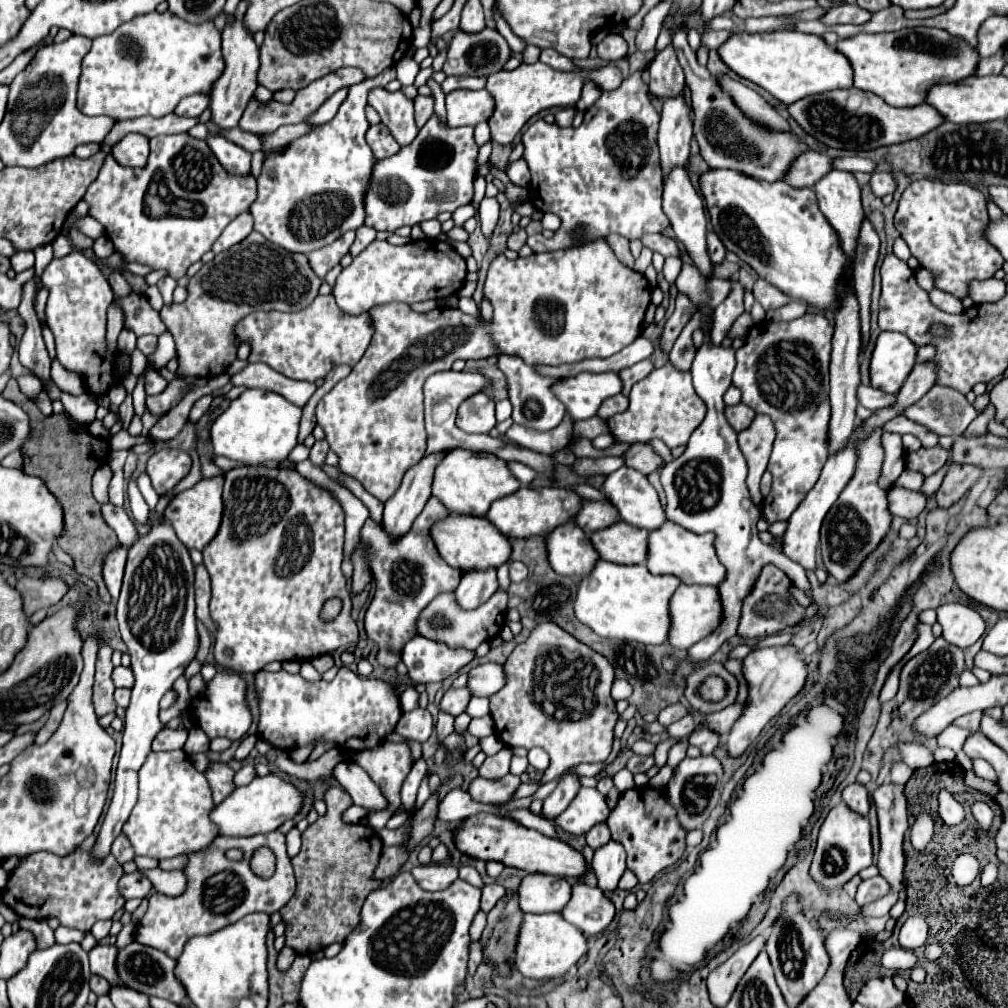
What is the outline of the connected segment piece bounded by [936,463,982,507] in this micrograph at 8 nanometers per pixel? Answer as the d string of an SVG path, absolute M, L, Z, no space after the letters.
M950 463L948 473L946 473L946 477L936 493L938 505L940 507L954 505L966 491L970 491L970 487L980 479L980 475L982 475L980 467Z

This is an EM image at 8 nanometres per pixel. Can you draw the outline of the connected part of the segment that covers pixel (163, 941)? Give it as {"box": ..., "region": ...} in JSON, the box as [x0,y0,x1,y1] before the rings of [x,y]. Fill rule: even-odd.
{"box":[136,831,294,959],"region":[[[270,831],[262,835],[252,835],[252,837],[218,837],[214,843],[206,849],[200,851],[198,855],[188,855],[190,863],[186,867],[188,875],[188,889],[180,897],[166,897],[162,893],[152,893],[150,895],[150,905],[142,921],[138,923],[136,929],[136,941],[154,949],[164,951],[168,957],[178,959],[186,941],[196,937],[196,935],[208,935],[214,933],[226,925],[236,923],[248,913],[274,913],[284,907],[290,897],[294,895],[294,871],[290,865],[290,857],[286,855],[286,837],[280,831]],[[256,847],[270,847],[276,855],[276,873],[270,879],[256,877],[250,871],[250,857],[256,851]],[[228,849],[240,849],[244,857],[240,861],[230,861],[226,859]]]}

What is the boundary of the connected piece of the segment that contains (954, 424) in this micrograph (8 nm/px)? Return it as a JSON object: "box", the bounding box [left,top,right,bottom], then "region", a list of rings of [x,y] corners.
{"box":[904,385,978,437],"region":[[[934,385],[920,401],[906,407],[904,415],[936,435],[960,437],[978,417],[978,411],[966,401],[964,393],[952,391],[952,387]]]}

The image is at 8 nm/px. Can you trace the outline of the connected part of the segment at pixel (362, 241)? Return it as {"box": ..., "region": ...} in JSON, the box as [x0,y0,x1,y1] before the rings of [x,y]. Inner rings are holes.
{"box":[350,227,376,257],"region":[[[360,227],[360,229],[356,231],[356,239],[354,239],[352,247],[350,247],[352,257],[356,257],[360,251],[364,251],[374,239],[376,239],[376,231],[372,231],[370,227]]]}

